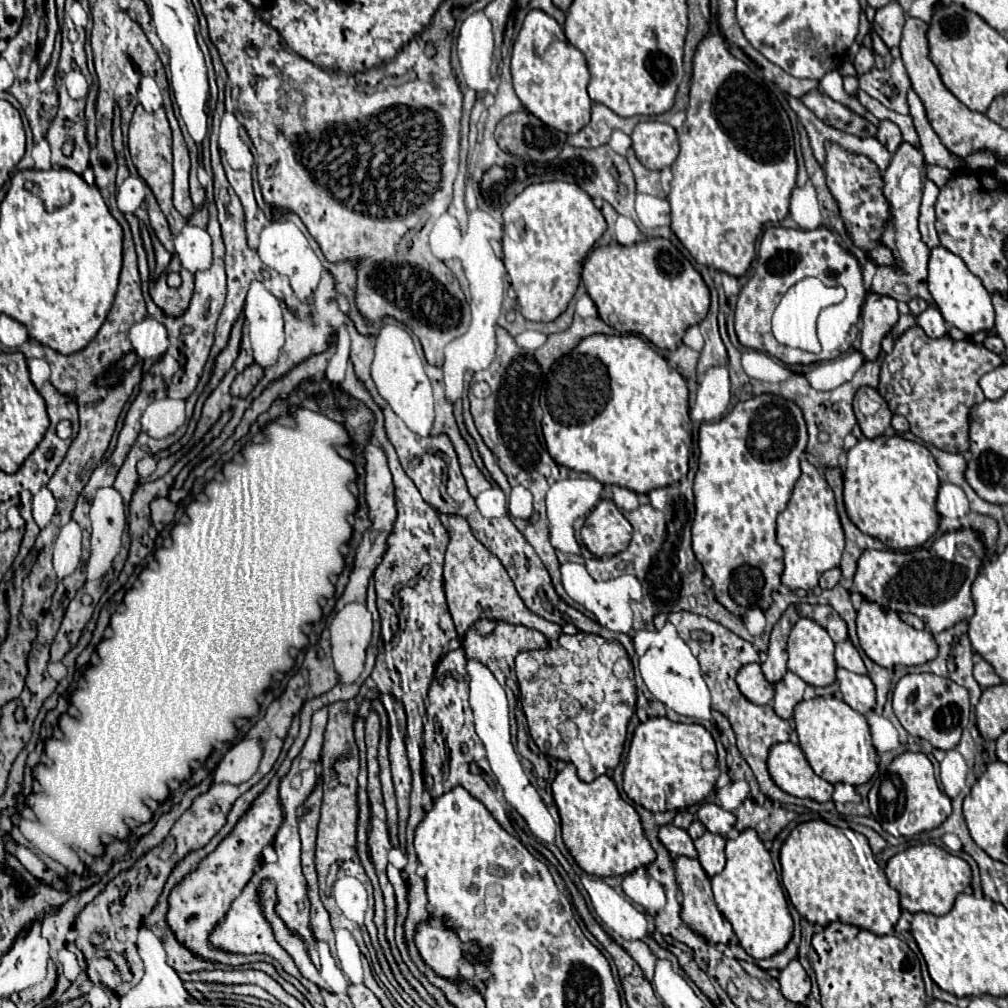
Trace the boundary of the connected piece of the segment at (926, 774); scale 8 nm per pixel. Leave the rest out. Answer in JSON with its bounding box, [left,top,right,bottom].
[869,752,951,836]

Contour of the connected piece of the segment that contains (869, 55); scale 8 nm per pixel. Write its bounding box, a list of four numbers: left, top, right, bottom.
[853,46,875,76]

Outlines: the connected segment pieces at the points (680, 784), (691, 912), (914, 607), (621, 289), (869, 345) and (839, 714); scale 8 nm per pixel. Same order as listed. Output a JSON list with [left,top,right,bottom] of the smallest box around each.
[[623,718,717,812],[675,856,733,944],[853,529,983,634],[583,238,711,350],[861,292,897,360],[795,696,877,786]]

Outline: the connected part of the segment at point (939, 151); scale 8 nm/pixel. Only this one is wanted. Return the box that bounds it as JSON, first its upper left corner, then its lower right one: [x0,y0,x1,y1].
[907,92,965,170]

